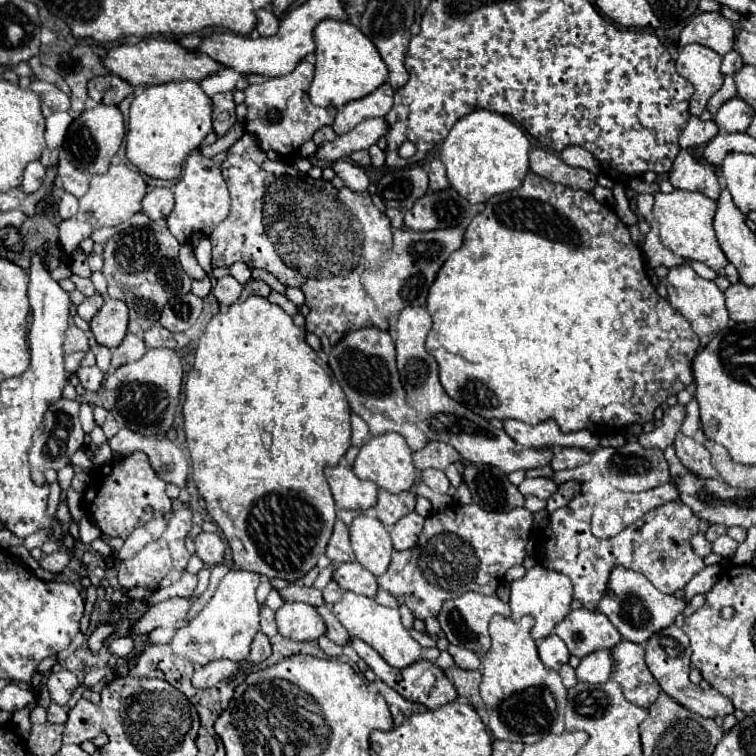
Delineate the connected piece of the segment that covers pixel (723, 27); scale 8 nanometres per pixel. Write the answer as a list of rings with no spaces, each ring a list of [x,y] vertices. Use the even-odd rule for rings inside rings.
[[[718,11],[698,13],[680,33],[680,47],[686,47],[690,43],[706,45],[724,57],[734,49],[732,23]]]

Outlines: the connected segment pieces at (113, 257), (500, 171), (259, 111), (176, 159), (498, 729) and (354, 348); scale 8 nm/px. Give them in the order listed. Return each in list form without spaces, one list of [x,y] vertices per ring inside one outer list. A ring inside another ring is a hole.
[[[148,223],[142,227],[126,227],[110,237],[104,245],[104,277],[108,279],[108,295],[124,299],[130,309],[130,331],[140,333],[150,329],[158,319],[162,307],[174,297],[174,291],[182,291],[184,279],[188,279],[188,291],[192,279],[180,267],[176,237],[164,223]]]
[[[472,111],[458,119],[442,141],[440,161],[448,171],[450,185],[470,203],[484,203],[492,195],[518,189],[529,170],[530,141],[508,117],[492,111]]]
[[[300,61],[298,67],[282,77],[270,77],[262,83],[252,83],[244,89],[248,107],[246,131],[258,139],[258,145],[264,151],[276,151],[282,157],[298,153],[300,145],[312,139],[312,135],[326,125],[334,123],[336,107],[314,107],[308,99],[308,89],[314,77],[314,65]]]
[[[172,81],[146,87],[130,105],[126,157],[142,173],[156,179],[178,179],[184,159],[212,131],[212,99],[196,81]]]
[[[494,615],[490,621],[492,647],[482,657],[480,697],[490,713],[488,729],[494,739],[538,743],[548,733],[564,731],[564,707],[568,689],[562,685],[558,671],[544,667],[538,647],[530,635],[532,615],[512,619]]]
[[[358,329],[344,335],[344,339],[330,351],[328,365],[348,397],[348,403],[356,415],[360,415],[372,435],[384,435],[386,431],[396,431],[406,437],[412,451],[420,451],[428,439],[416,423],[416,411],[406,401],[406,391],[400,383],[396,369],[394,341],[386,331],[380,329]]]

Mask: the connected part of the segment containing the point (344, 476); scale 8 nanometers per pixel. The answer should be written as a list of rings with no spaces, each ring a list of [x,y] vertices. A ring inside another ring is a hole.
[[[336,465],[326,467],[324,475],[332,489],[338,509],[370,509],[378,497],[378,485],[372,481],[362,481],[354,475],[350,467]]]

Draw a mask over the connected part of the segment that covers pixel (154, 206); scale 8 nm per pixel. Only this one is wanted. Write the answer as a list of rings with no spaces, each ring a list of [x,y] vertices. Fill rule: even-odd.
[[[152,187],[142,199],[142,211],[150,219],[166,219],[172,213],[172,191],[166,187]]]

